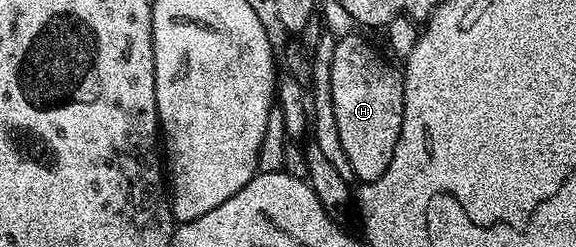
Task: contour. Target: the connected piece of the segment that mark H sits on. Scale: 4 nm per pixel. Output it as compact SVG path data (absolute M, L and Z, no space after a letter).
M352 31L338 38L333 53L332 93L341 147L349 159L354 176L364 182L381 179L381 175L389 171L389 163L393 163L393 151L397 147L397 139L403 126L403 73L395 70L365 38L358 37L357 33Z

